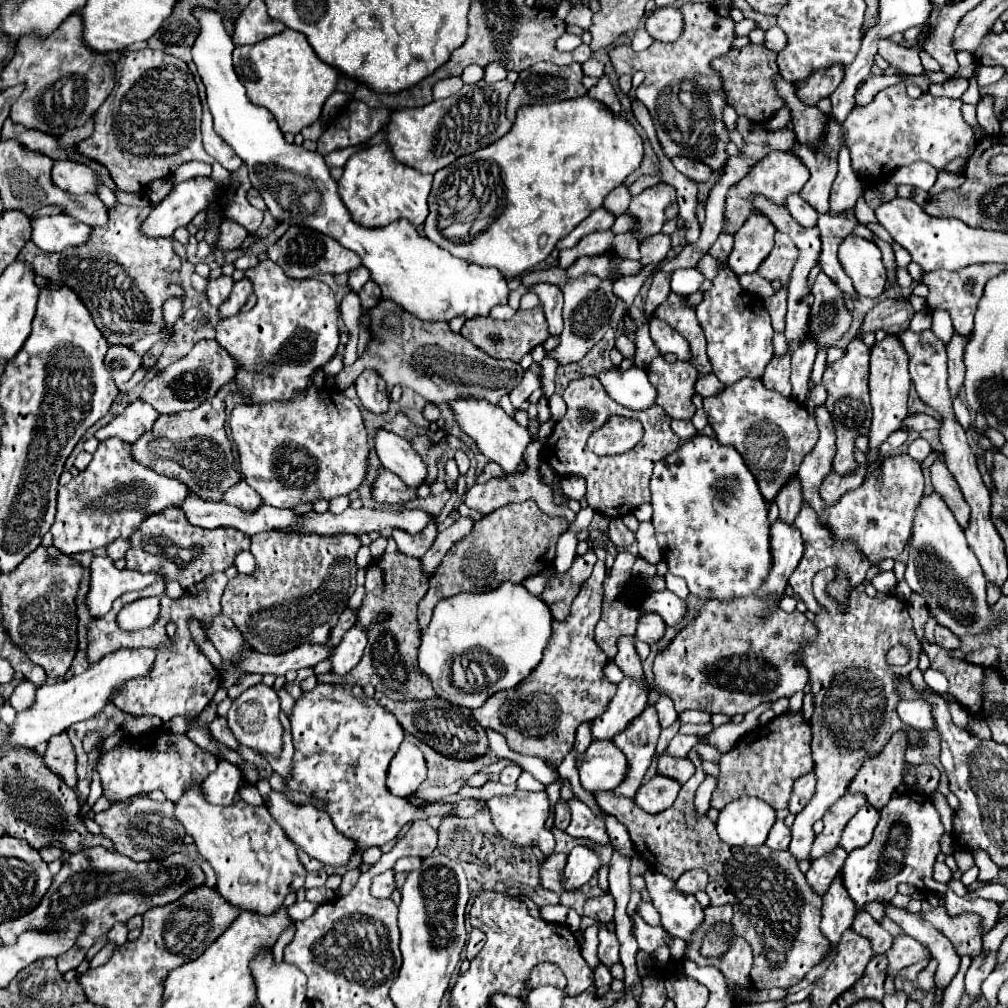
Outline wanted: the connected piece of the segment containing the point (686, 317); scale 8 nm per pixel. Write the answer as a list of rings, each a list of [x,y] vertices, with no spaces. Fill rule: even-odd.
[[[670,292],[668,300],[656,308],[654,316],[668,322],[676,332],[680,332],[680,336],[684,336],[688,340],[690,352],[692,352],[690,362],[698,370],[698,376],[702,378],[702,376],[710,374],[712,366],[710,366],[708,356],[706,356],[706,340],[704,340],[702,328],[698,326],[694,308],[686,306],[682,296]]]

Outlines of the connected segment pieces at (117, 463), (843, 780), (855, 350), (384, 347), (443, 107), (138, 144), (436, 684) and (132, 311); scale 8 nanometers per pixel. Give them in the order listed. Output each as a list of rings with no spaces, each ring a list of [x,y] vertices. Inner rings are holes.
[[[110,438],[98,444],[94,458],[84,472],[58,488],[58,512],[56,522],[50,528],[54,546],[66,556],[108,546],[116,538],[132,536],[146,516],[176,506],[186,496],[192,496],[192,492],[184,482],[160,476],[142,466],[132,458],[130,444]]]
[[[824,568],[822,572],[818,572],[814,576],[812,588],[814,588],[814,598],[818,600],[818,604],[822,604],[822,612],[816,612],[816,638],[814,642],[806,644],[804,648],[800,648],[796,652],[798,656],[798,664],[802,664],[808,670],[810,676],[810,692],[814,694],[814,714],[810,720],[812,732],[814,732],[814,740],[812,740],[812,756],[814,756],[814,774],[816,774],[816,792],[812,796],[812,800],[806,804],[806,808],[796,814],[796,820],[792,824],[792,842],[788,852],[800,862],[800,860],[808,860],[810,854],[810,846],[814,842],[814,830],[812,824],[816,820],[820,820],[824,816],[824,812],[846,792],[850,780],[858,774],[858,770],[862,768],[864,760],[868,760],[870,756],[876,756],[878,752],[882,752],[882,748],[888,744],[888,740],[892,738],[894,732],[906,732],[910,746],[924,746],[924,738],[918,730],[902,724],[902,720],[896,714],[896,706],[902,700],[894,688],[894,676],[902,676],[902,666],[888,666],[882,672],[882,660],[886,656],[886,652],[896,646],[896,644],[904,644],[910,650],[910,666],[916,668],[918,666],[918,656],[920,656],[920,642],[914,636],[914,628],[910,624],[908,612],[906,612],[906,604],[894,596],[894,594],[882,594],[878,592],[876,596],[868,596],[866,592],[858,592],[852,590],[850,594],[850,608],[846,614],[842,614],[834,600],[826,594],[826,584],[834,580],[834,570],[832,568]],[[848,678],[856,678],[854,684],[846,684]]]
[[[856,338],[848,344],[844,358],[840,358],[834,364],[828,364],[824,372],[824,386],[828,390],[826,408],[832,414],[834,430],[836,430],[836,454],[832,460],[832,470],[838,474],[848,474],[858,466],[852,454],[854,440],[856,436],[868,434],[870,430],[872,408],[870,408],[870,396],[868,396],[868,362],[870,362],[870,348],[862,342],[862,338]]]
[[[382,300],[374,310],[370,310],[372,318],[372,330],[376,332],[372,336],[372,342],[368,344],[368,350],[352,364],[342,368],[342,372],[336,376],[336,388],[344,392],[348,386],[356,382],[356,378],[364,370],[376,370],[382,380],[392,388],[394,384],[398,386],[408,386],[422,398],[434,404],[446,404],[450,400],[456,400],[458,396],[472,396],[472,398],[486,398],[492,404],[498,404],[498,400],[506,394],[510,394],[522,380],[522,368],[516,362],[510,360],[498,360],[470,344],[464,336],[452,332],[446,322],[422,322],[402,310],[400,306]],[[388,306],[390,314],[398,310],[400,322],[402,322],[402,334],[388,334],[382,336],[378,326],[380,326],[380,314],[378,310]]]
[[[480,80],[470,86],[466,84],[458,94],[444,100],[434,100],[428,106],[396,110],[392,112],[390,122],[384,126],[384,142],[390,146],[390,152],[398,162],[418,172],[434,174],[460,156],[490,146],[512,128],[512,122],[506,118],[506,98],[512,88],[514,84],[508,80],[494,84]]]
[[[134,50],[120,58],[120,80],[106,102],[94,114],[94,132],[76,144],[76,154],[86,156],[108,168],[114,184],[124,192],[144,192],[144,188],[156,180],[174,174],[174,170],[190,160],[202,160],[212,164],[210,154],[206,154],[200,136],[202,104],[198,98],[198,88],[184,60],[178,60],[162,50]]]
[[[504,582],[500,588],[490,592],[462,592],[436,604],[432,622],[426,630],[422,630],[422,642],[418,648],[418,668],[430,680],[436,696],[448,700],[454,706],[478,708],[494,692],[508,690],[520,684],[538,666],[542,650],[546,648],[546,642],[550,638],[550,624],[550,608],[542,600],[538,600],[538,596],[532,596],[524,586]],[[474,648],[486,650],[490,656],[494,656],[494,660],[498,660],[498,664],[502,664],[502,668],[506,668],[506,676],[502,676],[496,686],[490,686],[490,694],[464,694],[458,688],[452,688],[448,670],[450,656]]]
[[[114,204],[108,208],[110,222],[106,226],[94,226],[84,246],[50,254],[26,242],[16,260],[30,264],[42,278],[52,278],[70,286],[92,314],[108,344],[130,346],[152,332],[164,330],[164,302],[168,298],[184,298],[186,294],[180,282],[180,258],[172,248],[172,240],[150,240],[140,234],[140,222],[148,212],[150,208]]]

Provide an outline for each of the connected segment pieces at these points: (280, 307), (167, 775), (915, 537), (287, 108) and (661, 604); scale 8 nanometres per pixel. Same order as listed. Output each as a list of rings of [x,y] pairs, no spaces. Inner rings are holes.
[[[262,260],[260,264],[256,264],[256,266],[248,268],[248,270],[244,270],[244,276],[250,278],[250,282],[252,282],[254,294],[256,294],[256,298],[258,298],[258,300],[256,300],[256,306],[254,306],[250,312],[238,312],[238,314],[234,314],[234,316],[230,316],[230,318],[220,320],[218,326],[216,326],[216,342],[238,362],[238,370],[236,370],[236,376],[234,376],[234,378],[236,378],[236,384],[238,384],[238,390],[240,390],[246,398],[250,398],[252,404],[290,402],[294,396],[306,392],[306,388],[312,384],[312,374],[314,374],[318,368],[322,368],[322,366],[336,354],[336,350],[338,350],[338,346],[340,346],[338,302],[336,302],[334,292],[330,290],[328,284],[324,284],[324,282],[320,282],[320,280],[316,280],[316,278],[312,278],[312,280],[294,280],[294,278],[288,278],[288,276],[282,272],[282,268],[278,268],[278,264],[274,264],[272,260]]]
[[[156,730],[150,732],[150,744],[148,738],[124,736],[114,750],[100,750],[94,770],[100,774],[104,796],[112,802],[124,802],[132,796],[152,790],[160,790],[166,794],[168,800],[178,802],[186,788],[204,782],[206,776],[210,776],[216,770],[217,765],[216,757],[202,752],[186,734]],[[176,742],[180,742],[180,746],[174,746]]]
[[[936,492],[924,494],[916,508],[904,580],[912,588],[912,592],[920,594],[926,600],[930,614],[938,620],[938,624],[946,626],[960,638],[980,634],[994,624],[1002,624],[994,622],[990,616],[992,610],[986,604],[986,578],[982,574],[978,558],[974,556],[974,552],[970,552],[964,530],[956,522],[942,496],[938,496]]]
[[[284,30],[262,42],[234,48],[234,70],[246,88],[252,104],[272,112],[282,134],[298,134],[302,128],[320,118],[322,104],[334,92],[340,78],[332,66],[326,66],[310,48],[306,36],[294,30]]]
[[[670,590],[648,592],[646,596],[642,596],[642,608],[648,610],[648,612],[660,614],[662,620],[666,622],[666,626],[678,624],[686,616],[686,612],[688,612],[686,600],[680,600]]]

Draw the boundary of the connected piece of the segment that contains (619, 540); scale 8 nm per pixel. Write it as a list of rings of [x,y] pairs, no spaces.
[[[614,518],[610,520],[610,526],[608,526],[608,532],[610,532],[610,540],[614,542],[616,548],[622,548],[622,546],[630,546],[636,538],[634,538],[634,532],[630,532],[624,522],[620,518]]]

